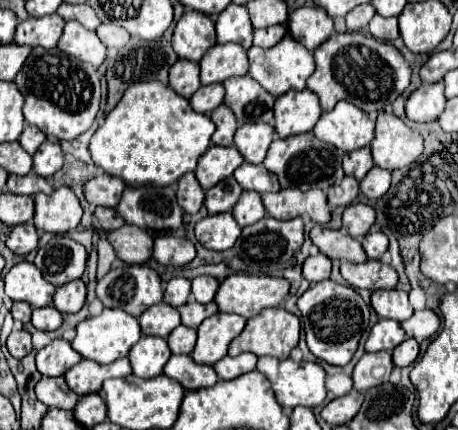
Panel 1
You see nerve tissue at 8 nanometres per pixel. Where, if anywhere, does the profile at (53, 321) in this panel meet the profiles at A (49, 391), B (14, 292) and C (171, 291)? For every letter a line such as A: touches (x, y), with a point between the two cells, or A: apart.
A: apart
B: touches (42, 306)
C: apart

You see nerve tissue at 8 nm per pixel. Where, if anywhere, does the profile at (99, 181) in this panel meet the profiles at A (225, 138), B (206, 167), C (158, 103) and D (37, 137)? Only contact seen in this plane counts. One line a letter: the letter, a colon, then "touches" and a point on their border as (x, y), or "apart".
A: apart
B: apart
C: touches (114, 176)
D: apart

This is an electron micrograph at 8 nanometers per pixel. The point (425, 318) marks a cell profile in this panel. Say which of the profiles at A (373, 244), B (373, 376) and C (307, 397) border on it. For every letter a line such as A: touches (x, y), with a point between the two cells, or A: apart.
A: apart
B: apart
C: apart

